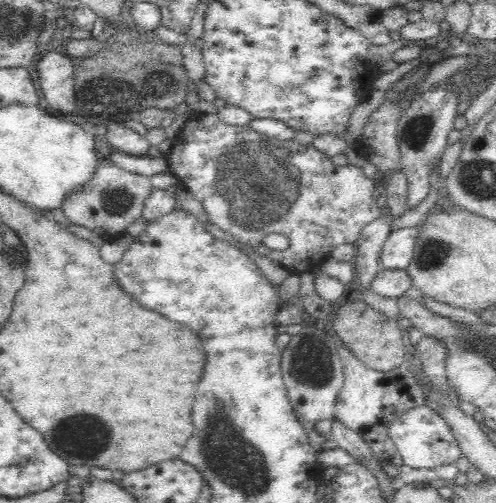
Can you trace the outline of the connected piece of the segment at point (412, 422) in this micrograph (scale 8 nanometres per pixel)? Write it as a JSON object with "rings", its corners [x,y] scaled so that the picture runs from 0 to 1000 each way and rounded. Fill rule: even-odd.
{"rings":[[[859,799],[817,815],[786,847],[784,869],[800,889],[800,901],[810,909],[815,924],[835,932],[875,934],[889,926],[915,924],[931,907],[921,871],[879,813]]]}

